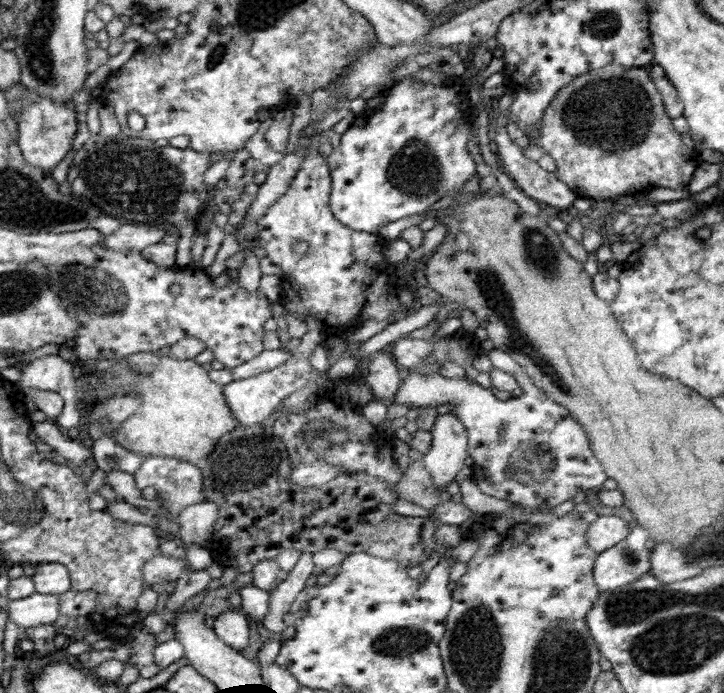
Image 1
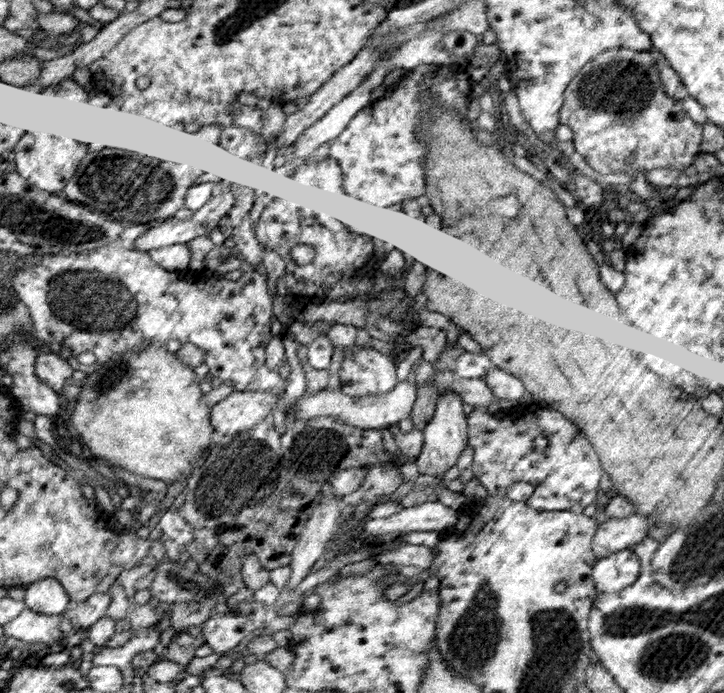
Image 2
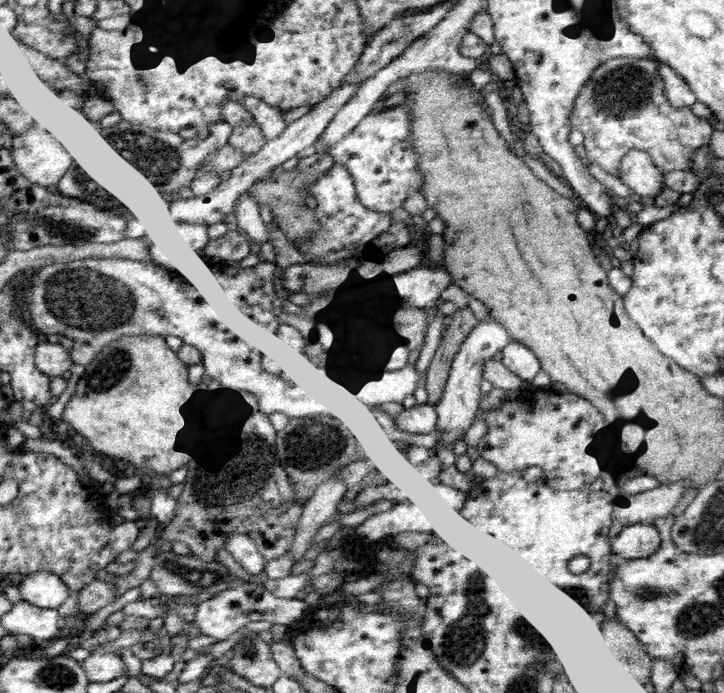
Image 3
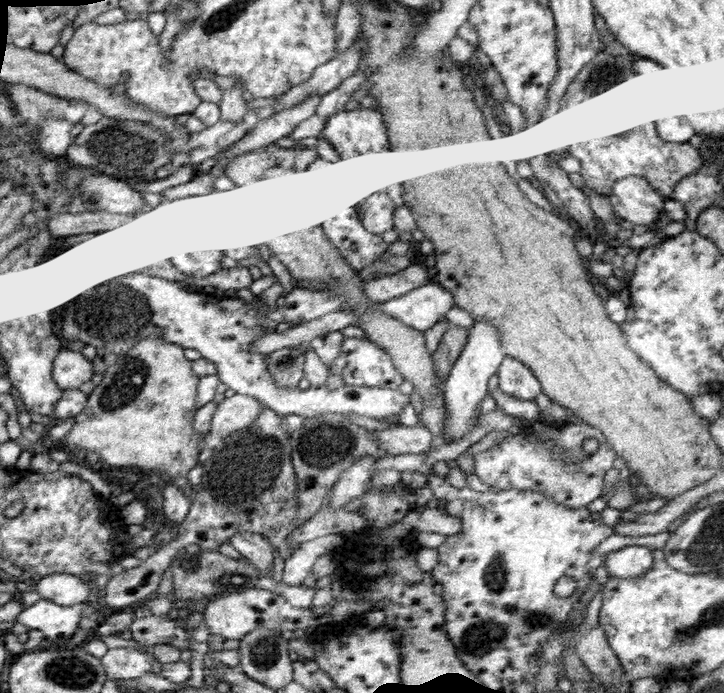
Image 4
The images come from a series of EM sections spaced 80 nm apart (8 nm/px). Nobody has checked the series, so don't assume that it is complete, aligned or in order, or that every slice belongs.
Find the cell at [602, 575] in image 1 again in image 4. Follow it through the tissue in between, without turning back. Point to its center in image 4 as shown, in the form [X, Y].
[629, 562]

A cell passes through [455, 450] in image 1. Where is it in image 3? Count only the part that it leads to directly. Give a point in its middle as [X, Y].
[458, 408]

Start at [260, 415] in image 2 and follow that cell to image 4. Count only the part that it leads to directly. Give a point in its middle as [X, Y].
[236, 412]

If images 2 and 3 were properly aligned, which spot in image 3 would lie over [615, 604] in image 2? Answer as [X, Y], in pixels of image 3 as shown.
[637, 575]

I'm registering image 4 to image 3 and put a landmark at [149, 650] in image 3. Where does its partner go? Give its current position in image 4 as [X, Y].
[166, 652]

